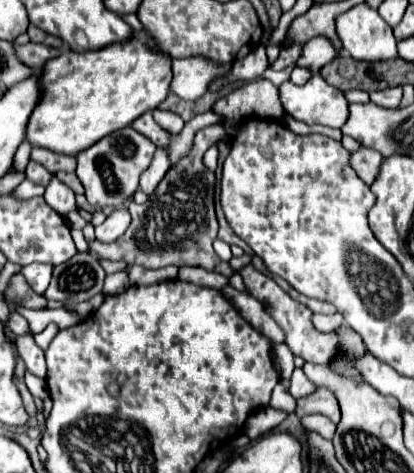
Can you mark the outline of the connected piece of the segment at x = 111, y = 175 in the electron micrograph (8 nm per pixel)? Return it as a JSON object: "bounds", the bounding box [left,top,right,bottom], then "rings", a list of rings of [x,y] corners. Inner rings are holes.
{"bounds":[77,126,157,208],"rings":[[[131,126],[117,130],[117,134],[109,134],[97,142],[97,146],[91,146],[85,150],[85,154],[77,156],[77,176],[85,188],[87,202],[95,208],[103,206],[121,206],[125,200],[129,200],[135,190],[139,188],[139,176],[145,172],[153,160],[157,146]]]}

